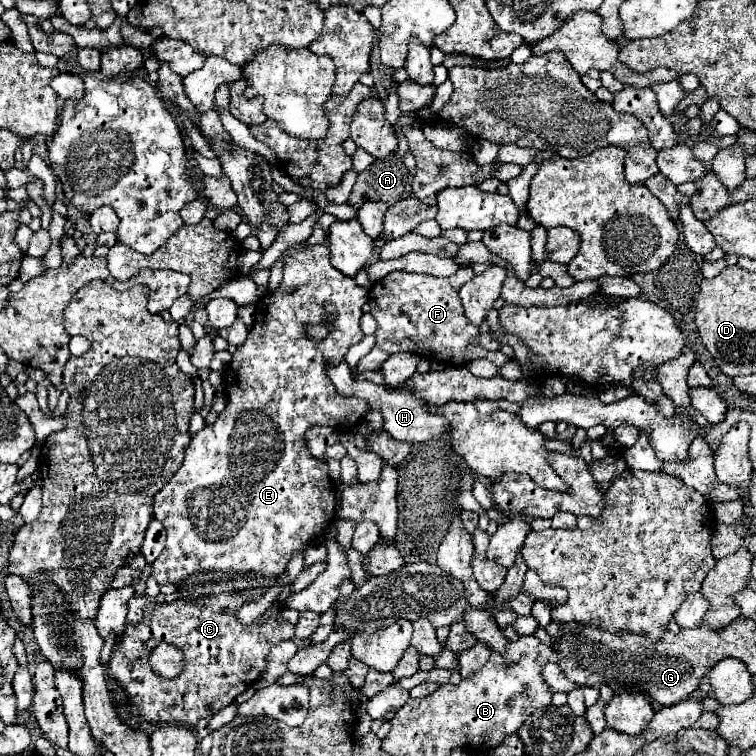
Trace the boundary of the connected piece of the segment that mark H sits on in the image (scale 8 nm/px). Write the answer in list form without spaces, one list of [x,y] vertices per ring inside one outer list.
[[[342,361],[340,365],[328,365],[326,367],[328,377],[332,379],[332,383],[336,385],[336,391],[344,397],[360,397],[366,399],[366,403],[370,405],[370,409],[380,411],[382,419],[384,419],[384,431],[390,433],[394,439],[398,441],[406,441],[406,443],[424,443],[430,441],[438,435],[442,435],[448,425],[444,417],[432,415],[428,413],[428,405],[420,399],[414,397],[414,393],[406,393],[406,389],[388,389],[386,385],[374,385],[370,381],[356,381],[350,371],[348,371],[348,363]]]

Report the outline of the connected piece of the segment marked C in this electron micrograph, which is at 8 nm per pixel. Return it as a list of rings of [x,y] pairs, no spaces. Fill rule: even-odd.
[[[232,577],[230,581],[220,583],[198,585],[196,589],[206,591],[204,609],[182,599],[162,605],[148,601],[148,597],[144,595],[134,595],[130,599],[126,631],[122,635],[120,649],[112,653],[108,677],[126,691],[128,707],[134,717],[140,717],[142,721],[154,725],[172,723],[194,727],[198,719],[210,719],[214,713],[224,709],[236,695],[240,695],[240,691],[246,691],[264,673],[270,649],[276,643],[294,637],[294,625],[276,621],[278,611],[264,625],[238,623],[236,611],[246,601],[246,595],[254,593],[254,589],[248,587],[244,591],[230,591],[230,587],[234,587],[234,581],[240,581],[240,577]],[[160,641],[172,643],[184,653],[186,667],[176,679],[162,679],[152,673],[148,665],[150,651]]]

